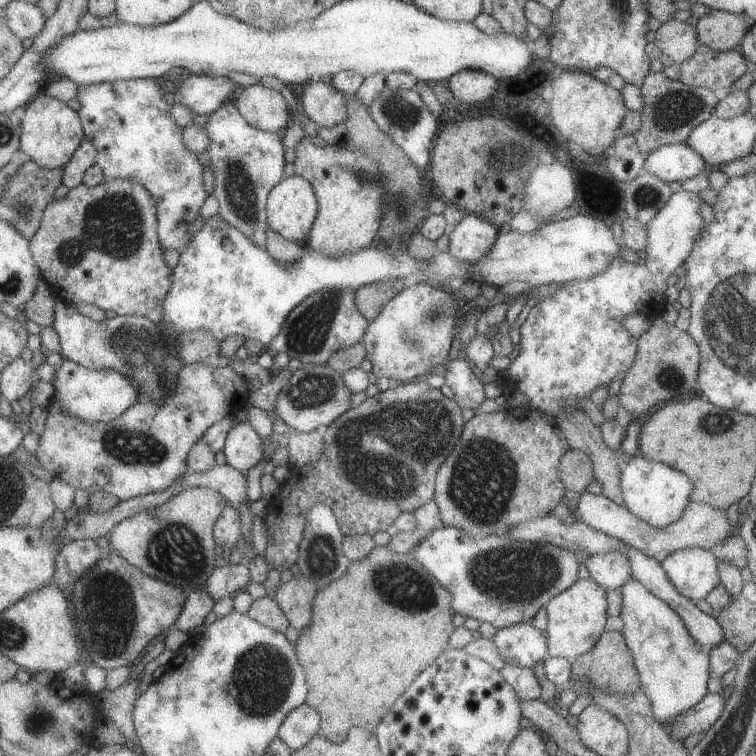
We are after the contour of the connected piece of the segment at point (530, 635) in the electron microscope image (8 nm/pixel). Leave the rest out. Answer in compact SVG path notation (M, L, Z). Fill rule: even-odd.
M530 622L496 629L496 633L491 639L505 664L531 669L536 662L543 661L548 656L546 636L542 631L533 627Z

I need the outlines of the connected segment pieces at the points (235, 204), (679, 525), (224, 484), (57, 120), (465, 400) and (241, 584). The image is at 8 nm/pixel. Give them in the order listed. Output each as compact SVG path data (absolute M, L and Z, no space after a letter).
M233 100L225 101L213 111L204 125L208 136L207 154L214 174L213 194L218 202L218 215L244 234L255 246L266 248L266 198L283 177L281 133L268 133L253 128L239 114Z
M587 491L580 493L575 509L571 514L591 528L614 536L659 562L669 553L679 549L699 547L708 551L713 550L715 546L719 546L725 539L737 534L737 523L731 526L729 520L725 517L724 510L691 500L686 504L681 516L663 528L649 526L637 515L631 513L627 507L615 504L601 493L593 494Z
M215 465L211 470L202 473L187 473L182 476L184 488L209 487L218 492L226 504L238 510L241 504L246 504L250 509L251 501L247 499L246 475L232 466Z
M37 93L24 109L24 116L20 122L19 150L42 169L61 168L84 139L77 113L66 103L40 93Z
M463 356L447 361L444 368L446 370L443 377L444 384L452 390L452 398L455 402L461 408L470 408L477 412L477 407L491 393L491 390L482 384Z
M243 562L238 566L215 567L203 588L215 602L245 589L249 581L249 570Z

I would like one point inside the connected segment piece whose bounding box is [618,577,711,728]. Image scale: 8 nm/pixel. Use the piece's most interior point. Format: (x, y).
(673, 671)

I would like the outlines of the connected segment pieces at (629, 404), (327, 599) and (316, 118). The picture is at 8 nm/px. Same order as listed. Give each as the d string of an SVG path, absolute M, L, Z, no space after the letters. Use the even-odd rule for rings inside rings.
M661 316L653 318L651 326L636 338L633 362L624 374L618 391L618 405L631 416L631 420L640 417L657 402L678 400L695 396L702 397L697 388L698 364L700 352L689 333L670 325Z
M375 545L365 558L349 561L346 571L337 580L316 591L312 600L312 621L298 631L299 642L296 642L295 649L306 674L308 693L304 702L317 710L320 716L319 735L333 743L341 743L351 727L370 733L376 731L377 723L389 712L395 699L448 647L448 636L454 629L451 599L447 591L409 553L394 553L385 545Z
M327 79L305 84L302 88L303 113L317 126L325 129L343 123L347 116L346 96Z

